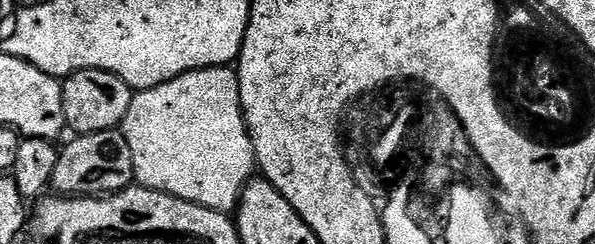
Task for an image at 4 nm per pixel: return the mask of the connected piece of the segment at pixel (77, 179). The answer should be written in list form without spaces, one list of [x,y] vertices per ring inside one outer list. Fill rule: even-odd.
[[[120,130],[75,135],[73,139],[67,148],[59,151],[52,185],[55,193],[63,196],[109,196],[135,183],[132,149]]]

